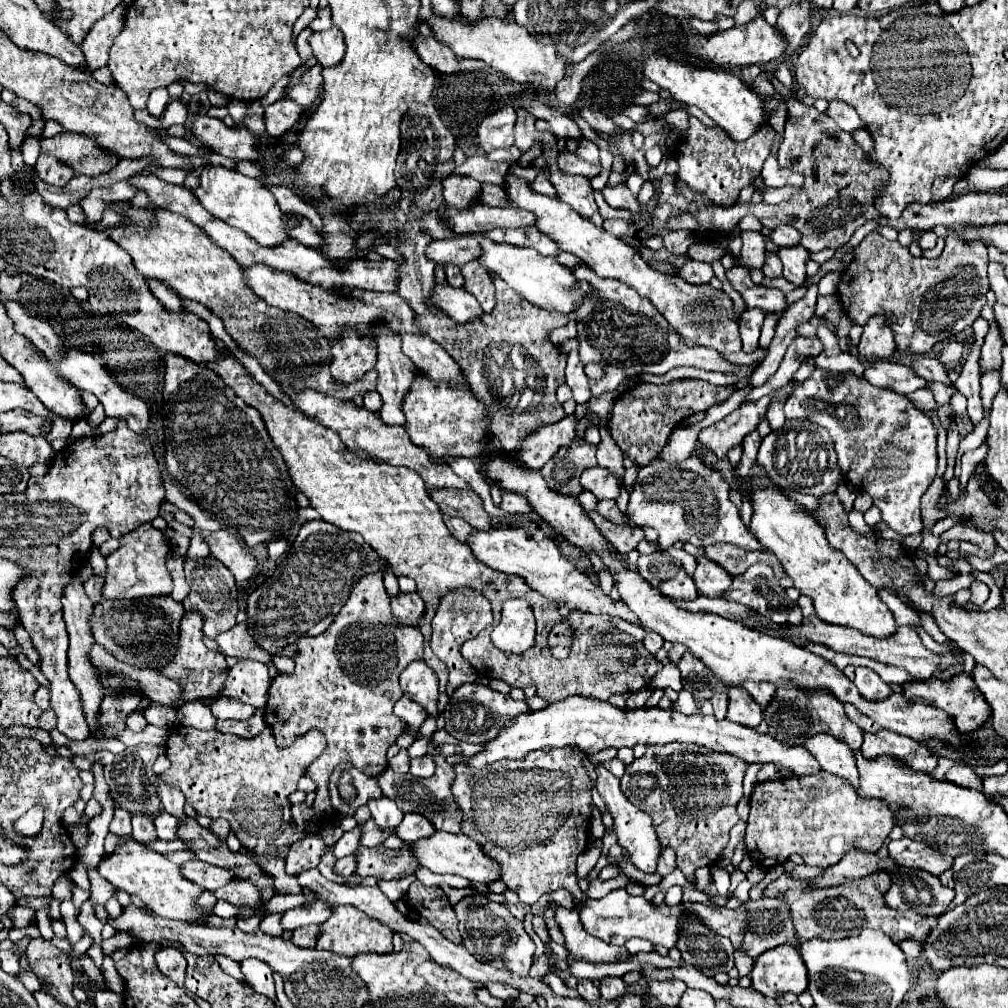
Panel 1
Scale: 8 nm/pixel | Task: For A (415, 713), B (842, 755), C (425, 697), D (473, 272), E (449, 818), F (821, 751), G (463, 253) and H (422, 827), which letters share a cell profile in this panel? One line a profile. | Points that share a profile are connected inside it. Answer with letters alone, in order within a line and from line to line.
A
B F
C
D
E
G
H

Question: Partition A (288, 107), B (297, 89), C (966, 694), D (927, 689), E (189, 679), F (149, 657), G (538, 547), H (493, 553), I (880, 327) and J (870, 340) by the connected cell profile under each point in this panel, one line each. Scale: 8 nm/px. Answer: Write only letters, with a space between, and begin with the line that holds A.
A
B
C D
E
F
G H
I J

